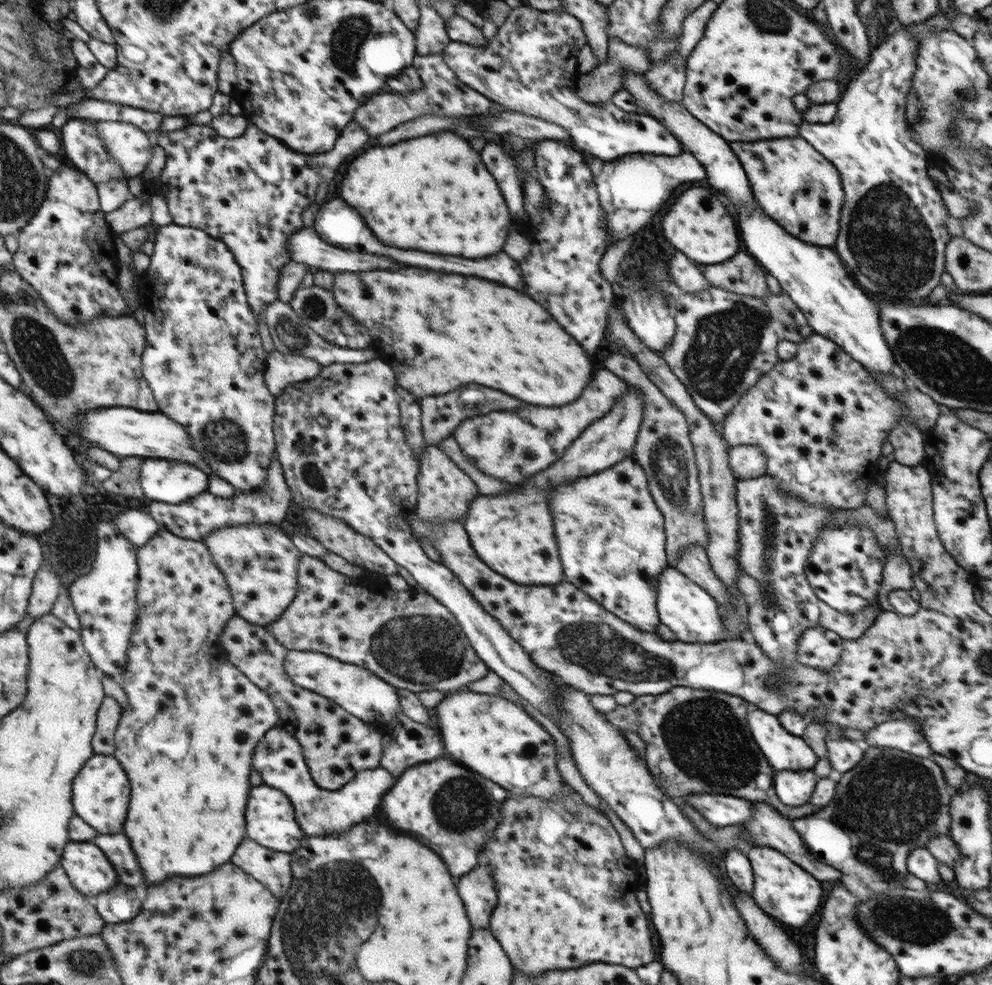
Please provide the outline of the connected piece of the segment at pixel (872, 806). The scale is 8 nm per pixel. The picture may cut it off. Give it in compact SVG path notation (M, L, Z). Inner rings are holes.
M864 745L864 749L863 760L854 769L841 775L834 800L818 810L813 819L791 819L816 856L824 863L836 866L836 870L842 870L842 882L856 876L854 882L844 884L853 894L859 896L860 901L874 898L876 894L890 889L904 887L903 882L909 872L907 858L912 850L927 848L934 837L950 836L952 830L952 791L941 766L932 759L908 755L895 748Z

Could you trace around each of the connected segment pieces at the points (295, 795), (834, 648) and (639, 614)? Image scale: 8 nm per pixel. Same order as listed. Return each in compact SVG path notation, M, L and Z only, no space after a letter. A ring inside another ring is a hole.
M278 726L258 745L255 768L262 774L264 784L283 790L295 803L297 817L308 837L350 833L356 825L367 821L380 808L383 797L396 778L391 771L378 767L360 771L352 782L340 790L328 790L315 781L301 740L294 732Z
M814 627L799 638L797 662L804 666L831 670L843 652L843 638L822 627Z
M627 457L618 465L564 484L550 494L552 514L556 514L556 538L560 538L560 558L564 558L567 580L587 592L624 622L638 630L656 632L661 624L657 609L657 584L667 566L664 517L650 495L649 480L638 460Z

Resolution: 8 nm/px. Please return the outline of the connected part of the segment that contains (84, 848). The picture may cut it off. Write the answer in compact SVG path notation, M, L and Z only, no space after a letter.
M72 841L61 863L78 889L92 899L108 893L121 880L107 851L94 841Z

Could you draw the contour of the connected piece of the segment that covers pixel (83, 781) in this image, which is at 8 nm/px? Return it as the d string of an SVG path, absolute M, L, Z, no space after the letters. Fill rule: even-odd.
M96 754L75 780L76 812L101 834L124 832L128 820L128 810L132 802L132 782L122 764L115 754Z

